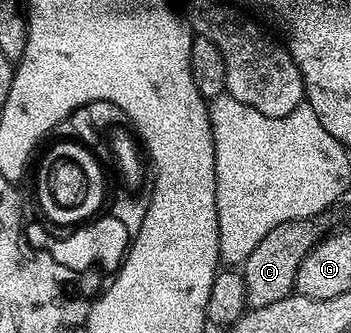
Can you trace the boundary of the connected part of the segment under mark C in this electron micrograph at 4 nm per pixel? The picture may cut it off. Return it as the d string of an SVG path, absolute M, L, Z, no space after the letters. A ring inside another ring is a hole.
M310 219L279 224L270 230L270 234L266 234L266 238L262 238L262 242L258 242L258 246L254 246L250 258L246 258L242 265L248 308L270 306L273 302L282 302L282 298L293 295L298 266L302 266L306 254L322 236L322 232L316 229L316 223L315 219Z

